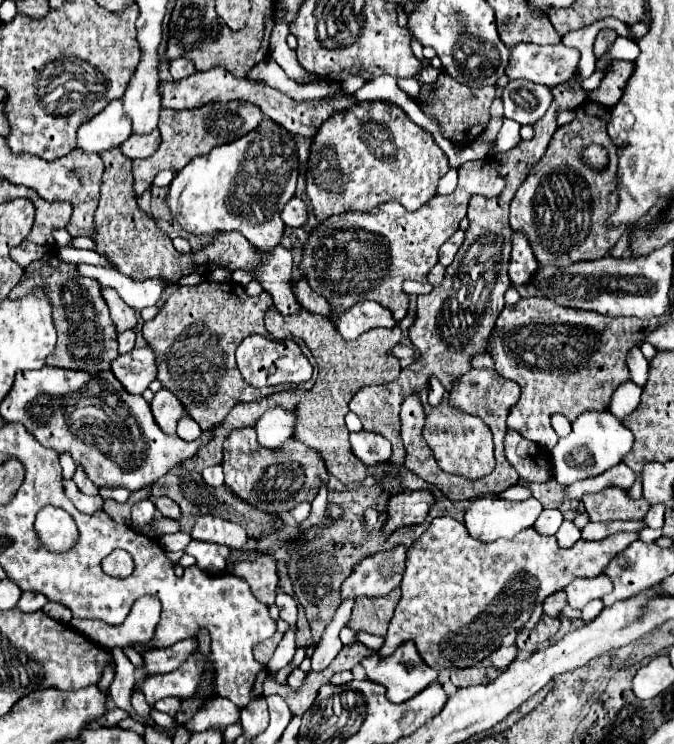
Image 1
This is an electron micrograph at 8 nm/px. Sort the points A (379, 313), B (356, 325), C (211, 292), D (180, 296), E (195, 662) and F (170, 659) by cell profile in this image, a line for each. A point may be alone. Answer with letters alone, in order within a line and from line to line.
A B
C D
E
F

